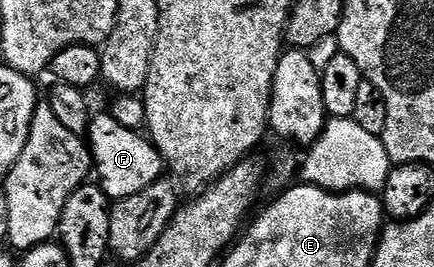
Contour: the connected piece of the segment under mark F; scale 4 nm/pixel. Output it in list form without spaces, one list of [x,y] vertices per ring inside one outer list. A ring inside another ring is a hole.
[[[97,112],[86,134],[98,184],[109,200],[117,201],[152,186],[164,173],[160,152],[141,132],[123,127],[109,112]]]

